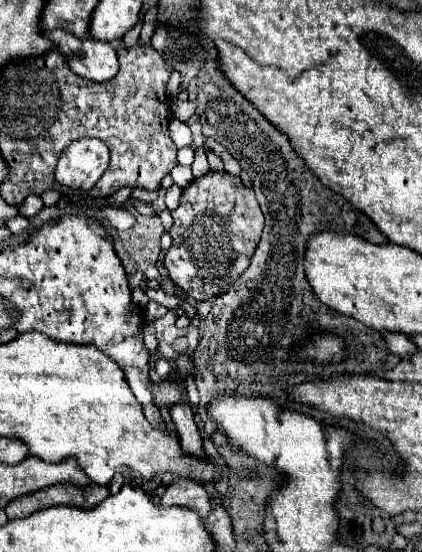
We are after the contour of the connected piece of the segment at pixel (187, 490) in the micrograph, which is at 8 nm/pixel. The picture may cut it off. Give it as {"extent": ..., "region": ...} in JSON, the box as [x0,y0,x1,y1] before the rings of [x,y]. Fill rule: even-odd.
{"extent":[161,479,211,519],"region":[[[173,479],[171,485],[167,487],[165,495],[161,497],[163,505],[183,505],[183,507],[191,507],[195,511],[201,513],[201,517],[205,519],[211,511],[211,495],[209,491],[193,481],[193,479]]]}

